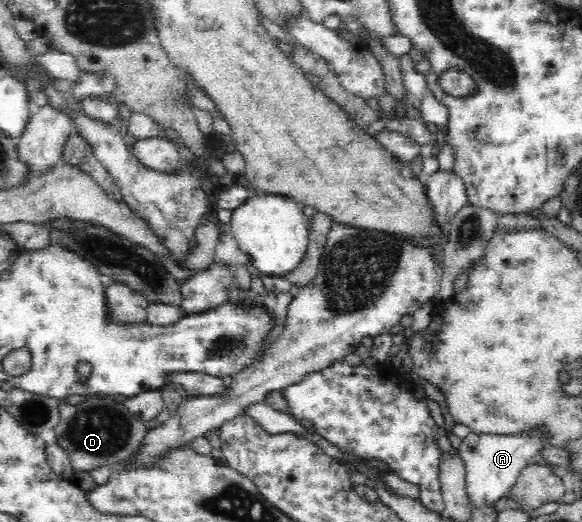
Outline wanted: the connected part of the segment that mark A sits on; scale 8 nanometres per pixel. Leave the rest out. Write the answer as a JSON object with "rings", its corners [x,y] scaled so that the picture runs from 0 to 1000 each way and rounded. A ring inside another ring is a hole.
{"rings":[[[936,814],[869,833],[814,830],[809,826],[785,860],[799,889],[801,941],[809,969],[847,967],[863,950],[873,948],[899,897],[914,889],[919,872],[928,868],[936,852],[936,843],[943,843],[943,830],[940,830]]]}

